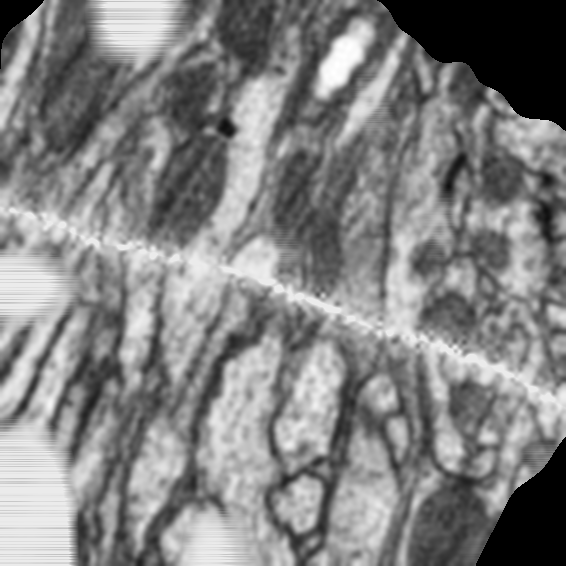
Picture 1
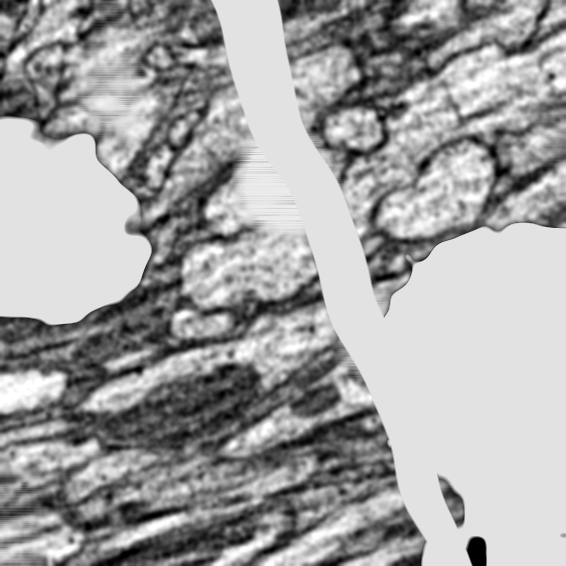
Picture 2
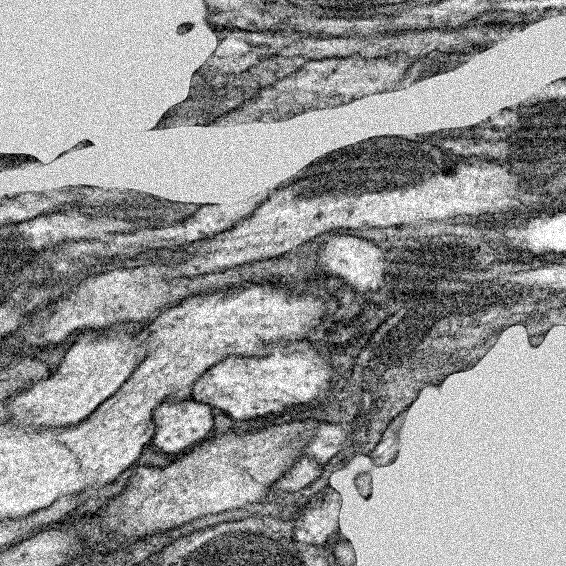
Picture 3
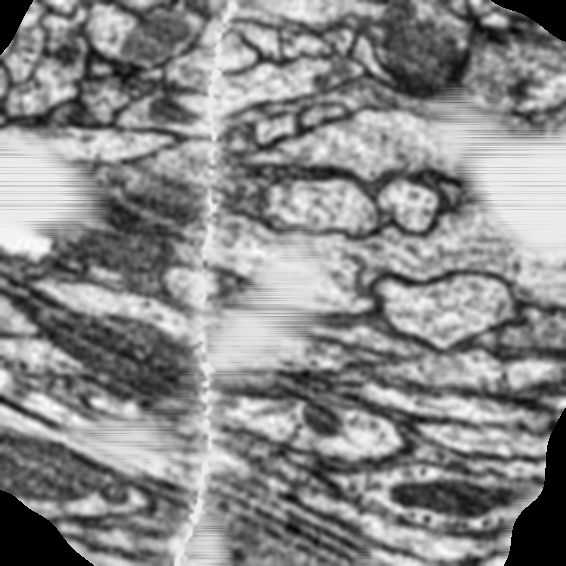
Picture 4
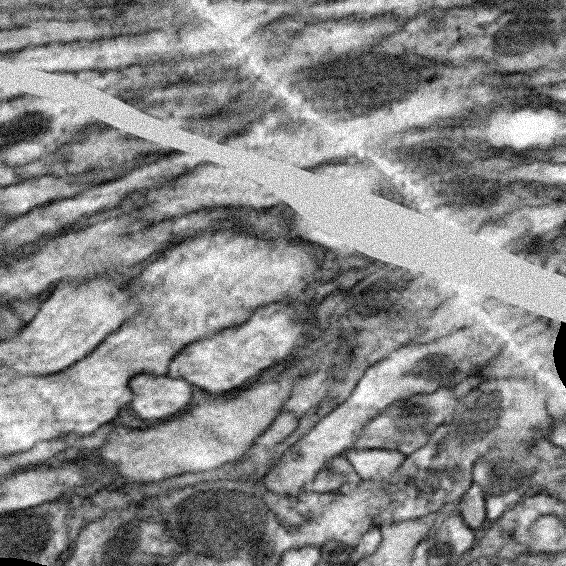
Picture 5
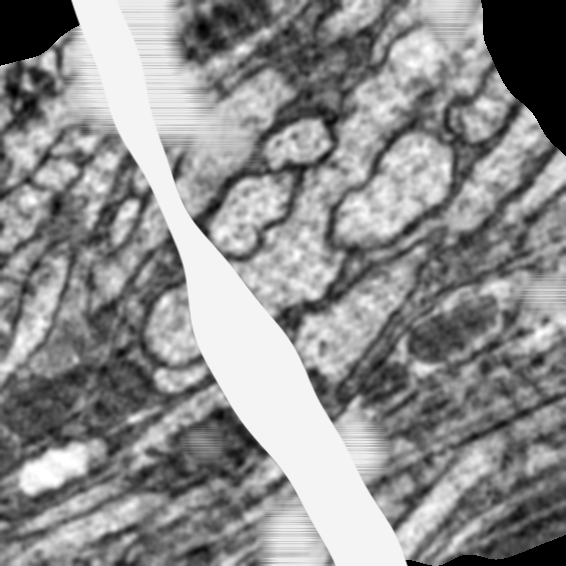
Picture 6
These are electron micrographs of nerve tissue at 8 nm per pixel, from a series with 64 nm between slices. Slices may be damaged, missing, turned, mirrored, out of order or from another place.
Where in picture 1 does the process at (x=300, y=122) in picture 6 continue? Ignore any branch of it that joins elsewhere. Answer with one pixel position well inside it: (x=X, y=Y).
(x=297, y=505)

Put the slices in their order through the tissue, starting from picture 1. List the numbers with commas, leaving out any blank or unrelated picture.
1, 3, 5, 4, 2, 6

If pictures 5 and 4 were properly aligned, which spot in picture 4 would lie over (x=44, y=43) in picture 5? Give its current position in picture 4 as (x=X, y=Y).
(x=370, y=542)

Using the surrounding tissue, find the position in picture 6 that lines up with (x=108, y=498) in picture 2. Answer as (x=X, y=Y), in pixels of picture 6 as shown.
(x=170, y=547)

